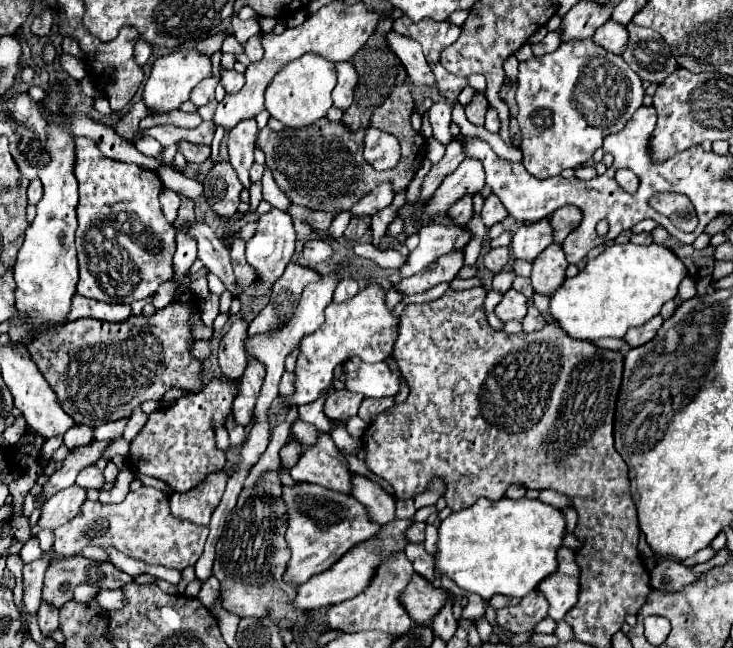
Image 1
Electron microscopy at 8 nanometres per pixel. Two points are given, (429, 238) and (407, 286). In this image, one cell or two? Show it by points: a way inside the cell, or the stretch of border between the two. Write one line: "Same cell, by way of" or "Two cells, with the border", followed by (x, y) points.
Two cells, with the border (403, 278), (417, 275), (422, 269), (428, 267), (430, 263), (439, 259), (442, 255), (447, 255), (453, 250), (464, 250)

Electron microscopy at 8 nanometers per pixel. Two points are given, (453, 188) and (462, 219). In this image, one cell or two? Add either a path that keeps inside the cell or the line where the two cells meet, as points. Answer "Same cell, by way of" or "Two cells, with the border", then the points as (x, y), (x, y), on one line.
Two cells, with the border (448, 214), (450, 207), (453, 207), (454, 203), (457, 203), (460, 199), (463, 199), (466, 195), (472, 196)

